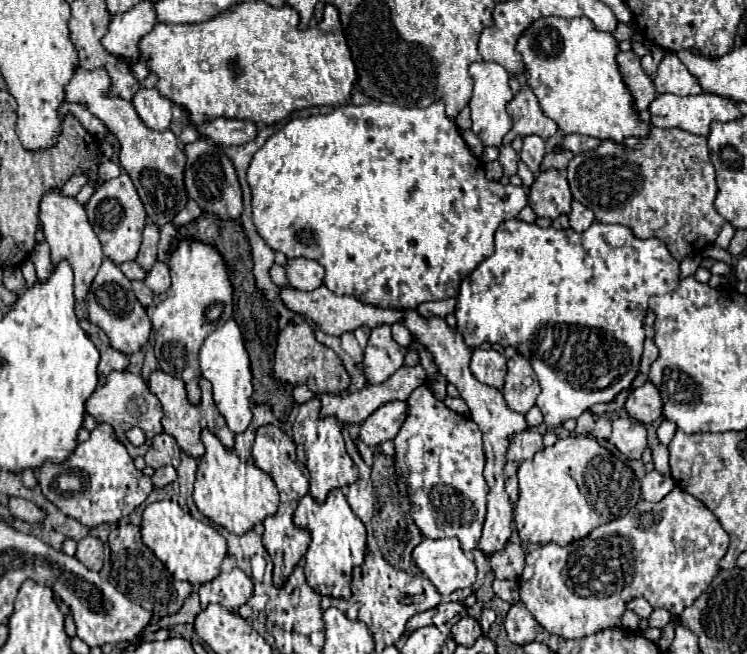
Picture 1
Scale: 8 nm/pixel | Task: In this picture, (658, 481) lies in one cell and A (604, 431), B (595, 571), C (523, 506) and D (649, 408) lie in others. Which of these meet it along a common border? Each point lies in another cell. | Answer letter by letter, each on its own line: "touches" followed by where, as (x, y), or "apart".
A: apart
B: touches (660, 499)
C: touches (640, 489)
D: apart

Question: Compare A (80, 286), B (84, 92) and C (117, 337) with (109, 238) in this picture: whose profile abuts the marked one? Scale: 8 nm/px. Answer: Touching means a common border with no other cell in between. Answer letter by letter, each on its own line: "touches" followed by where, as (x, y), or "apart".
A: touches (94, 231)
B: touches (137, 193)
C: touches (111, 260)

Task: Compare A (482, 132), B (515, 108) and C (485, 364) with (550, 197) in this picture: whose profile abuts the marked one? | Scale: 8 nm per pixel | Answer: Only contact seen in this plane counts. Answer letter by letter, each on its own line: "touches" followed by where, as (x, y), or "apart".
A: apart
B: apart
C: apart

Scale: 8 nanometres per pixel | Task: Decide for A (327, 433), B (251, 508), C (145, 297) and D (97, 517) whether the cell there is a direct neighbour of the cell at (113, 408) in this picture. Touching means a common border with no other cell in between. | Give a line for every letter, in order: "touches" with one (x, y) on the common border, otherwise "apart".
A: apart
B: apart
C: apart
D: touches (113, 430)

